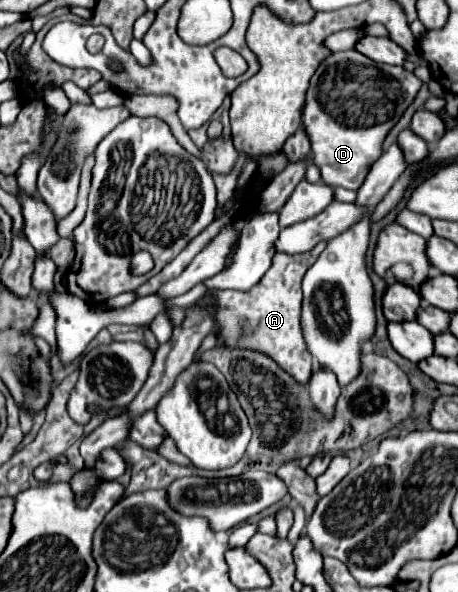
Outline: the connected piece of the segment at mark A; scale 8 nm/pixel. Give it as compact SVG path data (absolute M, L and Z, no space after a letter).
M319 242L313 250L305 254L277 252L277 256L273 256L273 268L269 268L269 272L265 272L257 288L251 288L249 292L207 290L205 298L215 302L213 334L217 336L217 344L241 350L253 348L253 352L261 352L267 358L271 358L297 384L309 384L313 360L305 352L305 344L301 342L301 280L305 272L315 264L317 256L323 252L325 246L327 242Z

